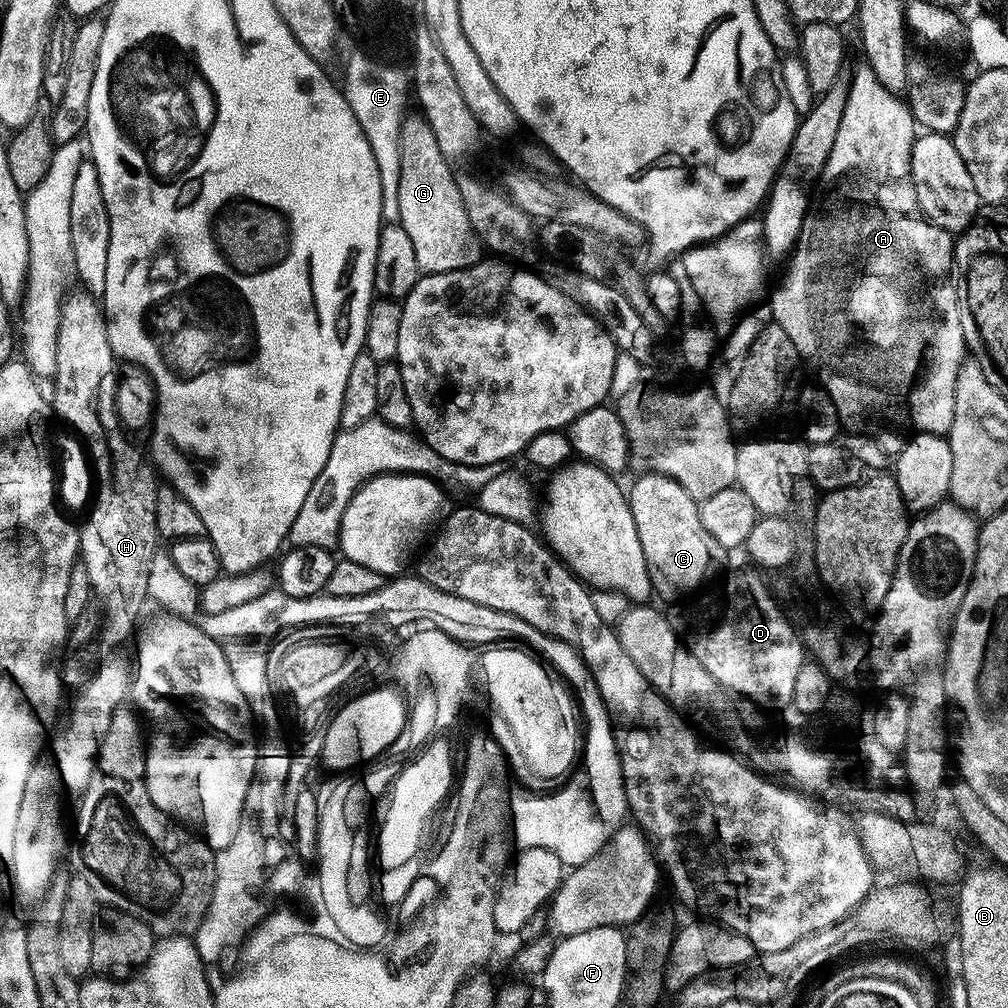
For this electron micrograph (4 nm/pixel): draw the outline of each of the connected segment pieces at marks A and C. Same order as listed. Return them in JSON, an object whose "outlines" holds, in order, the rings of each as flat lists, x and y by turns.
{"outlines":[[[869,66,855,69,852,72,849,98,838,125,834,144,830,147,829,157,826,158,824,169,821,171,814,199,801,226,800,236,797,237,796,245,787,257,788,269,784,272,784,281,772,292,772,315,770,312,771,319,778,326,782,326,794,342,801,361,807,367,809,364,816,371,816,376,820,379,817,380,819,387,823,388,834,402,836,412,840,415,841,425,848,430,867,429,869,433,874,434,874,439,878,441,880,447,892,454,899,452,902,447,902,436,899,436,900,424,909,424,916,432,946,434,950,430,950,422,954,418,954,386,958,382,958,370,966,359,964,353,966,320,962,315,962,296,952,277,954,240,945,228,932,224,925,216,918,206,918,194,914,190,912,181,912,161,917,137,918,125,907,103,899,95,882,86,875,77,874,70]],[[645,471,640,474,632,488,629,487,627,497,635,529,642,543,643,556,646,558,652,587,657,597,660,596,666,600,678,598,723,570,730,556,729,551,706,530,701,520,699,503,676,479,661,472]]]}

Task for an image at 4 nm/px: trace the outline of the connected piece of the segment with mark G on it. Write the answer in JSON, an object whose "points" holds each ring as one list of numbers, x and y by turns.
{"points":[[405,115,401,122,400,150,401,177,398,178,398,223,405,228,407,237,414,244,414,255,421,273,453,272,463,268,473,268,481,263,482,243,480,237,472,229,470,218,466,214,466,206,462,202,462,194,458,190,457,173,452,173,453,165,438,150,438,138,434,138,434,130,425,122,423,115]]}

